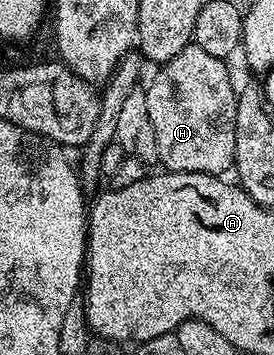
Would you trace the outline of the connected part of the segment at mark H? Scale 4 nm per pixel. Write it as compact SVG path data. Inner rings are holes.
M189 45L181 48L173 60L162 63L159 70L145 86L149 104L149 121L157 136L159 162L162 169L177 174L213 174L226 175L235 165L234 145L237 139L234 129L237 128L237 86L231 83L231 74L227 71L228 63L217 56L209 56L205 48Z

